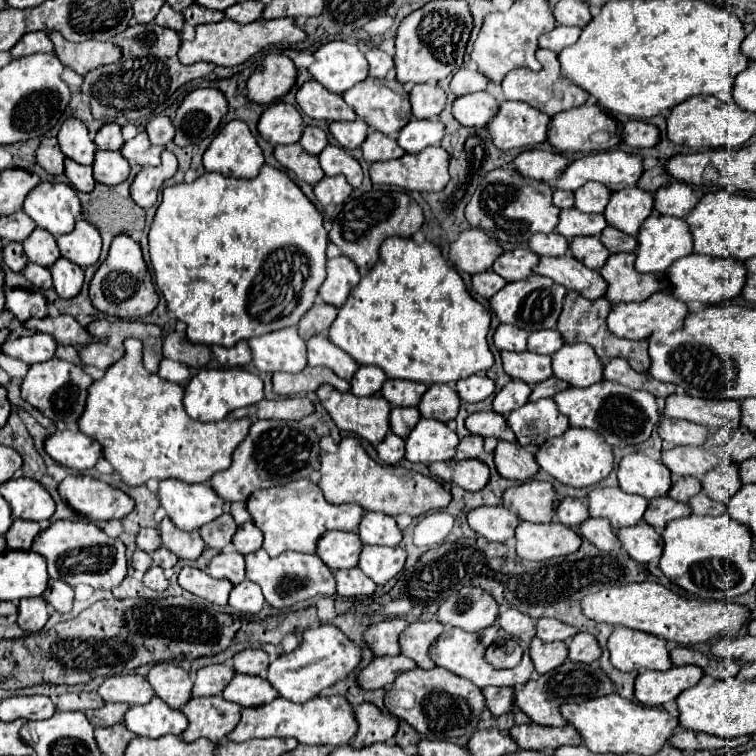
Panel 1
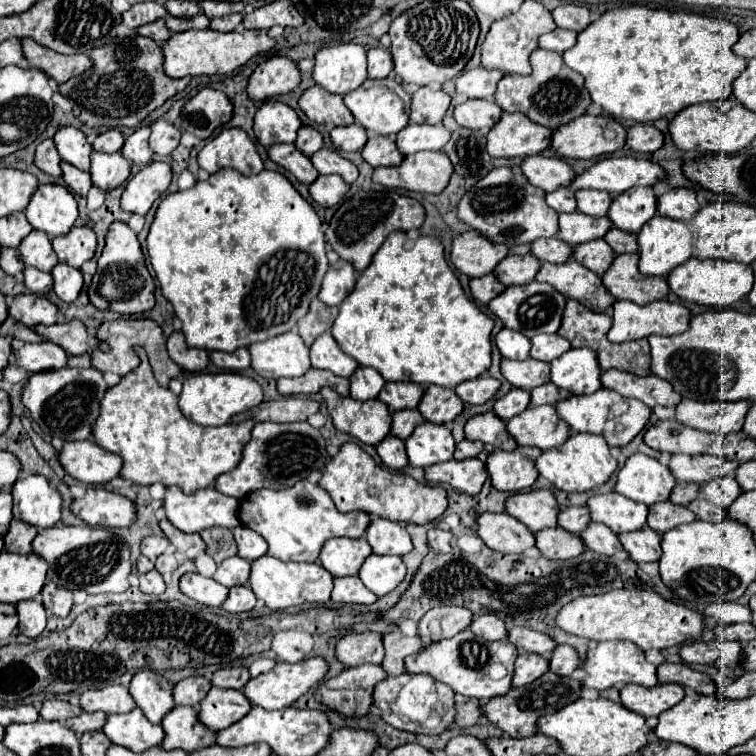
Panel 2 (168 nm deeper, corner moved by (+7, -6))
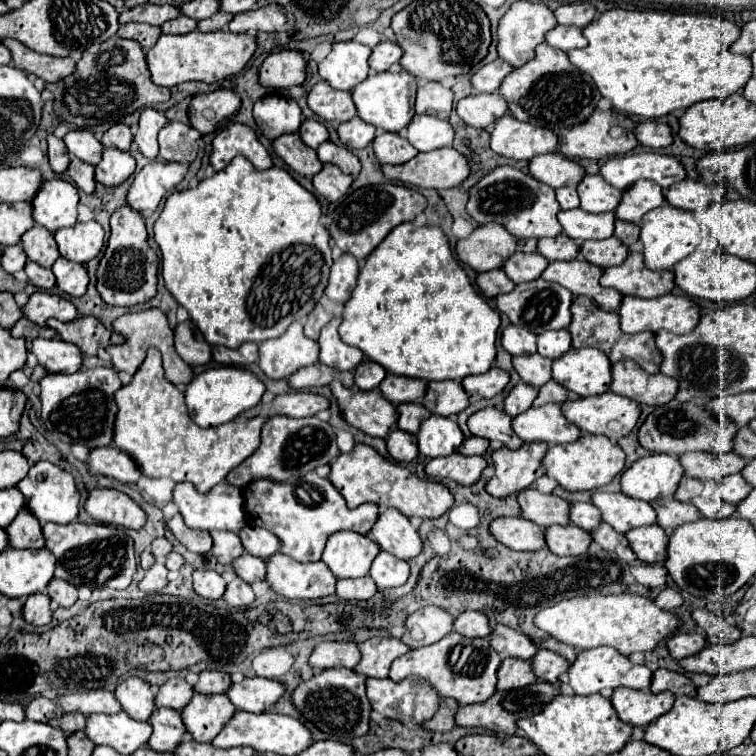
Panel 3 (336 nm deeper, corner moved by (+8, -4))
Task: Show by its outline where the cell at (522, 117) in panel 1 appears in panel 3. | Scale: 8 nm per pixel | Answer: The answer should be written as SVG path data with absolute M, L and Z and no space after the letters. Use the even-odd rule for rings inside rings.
M504 113L490 135L490 147L494 153L510 159L532 159L556 149L556 135L546 127L534 127Z

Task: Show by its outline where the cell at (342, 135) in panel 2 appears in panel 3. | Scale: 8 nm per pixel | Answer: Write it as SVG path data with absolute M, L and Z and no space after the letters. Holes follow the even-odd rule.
M354 117L354 119L338 125L338 135L340 135L342 145L346 145L348 149L362 149L374 139L376 129L368 123L364 123L360 117Z

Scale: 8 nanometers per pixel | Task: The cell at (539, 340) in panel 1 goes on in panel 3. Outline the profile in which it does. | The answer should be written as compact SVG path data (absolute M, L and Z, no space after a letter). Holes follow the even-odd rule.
M566 329L546 331L538 335L538 353L548 359L558 359L570 349L570 333Z

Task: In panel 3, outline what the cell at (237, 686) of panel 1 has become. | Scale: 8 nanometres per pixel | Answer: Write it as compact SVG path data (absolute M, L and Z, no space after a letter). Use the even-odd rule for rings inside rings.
M194 693L186 709L182 709L182 721L194 741L210 743L234 713L236 709L226 695Z

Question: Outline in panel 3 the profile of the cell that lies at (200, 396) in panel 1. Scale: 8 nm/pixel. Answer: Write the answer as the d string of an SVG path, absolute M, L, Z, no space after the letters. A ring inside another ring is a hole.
M212 367L196 375L186 387L186 407L192 421L200 427L218 427L232 421L242 411L260 403L266 387L264 383L244 367Z

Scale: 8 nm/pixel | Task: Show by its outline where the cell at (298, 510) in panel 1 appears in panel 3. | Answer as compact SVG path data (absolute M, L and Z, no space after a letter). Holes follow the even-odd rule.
M310 471L302 479L302 501L296 483L276 483L268 479L260 479L246 485L242 493L246 499L248 523L274 533L282 543L280 551L302 563L320 561L324 545L332 533L354 531L366 535L378 519L378 505L366 503L356 509L348 509L344 497L334 489L334 485L328 479L318 477L314 471ZM314 493L316 493L316 501L314 501Z

